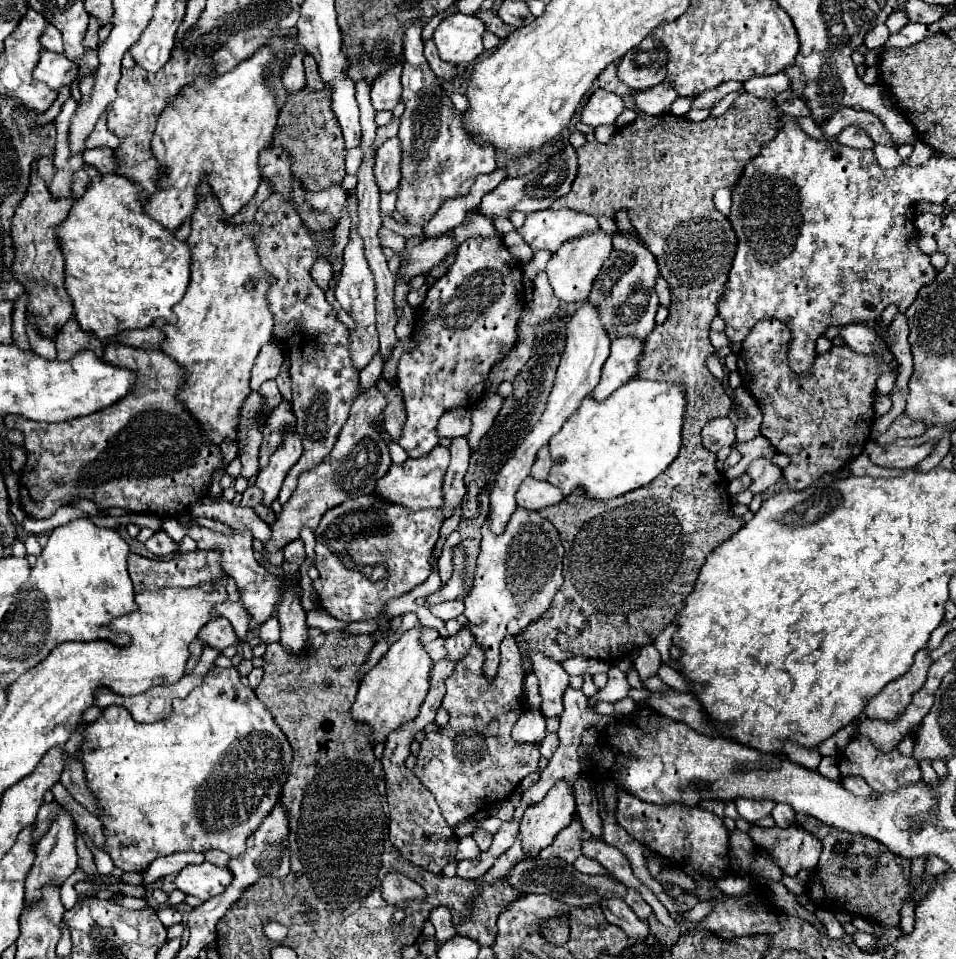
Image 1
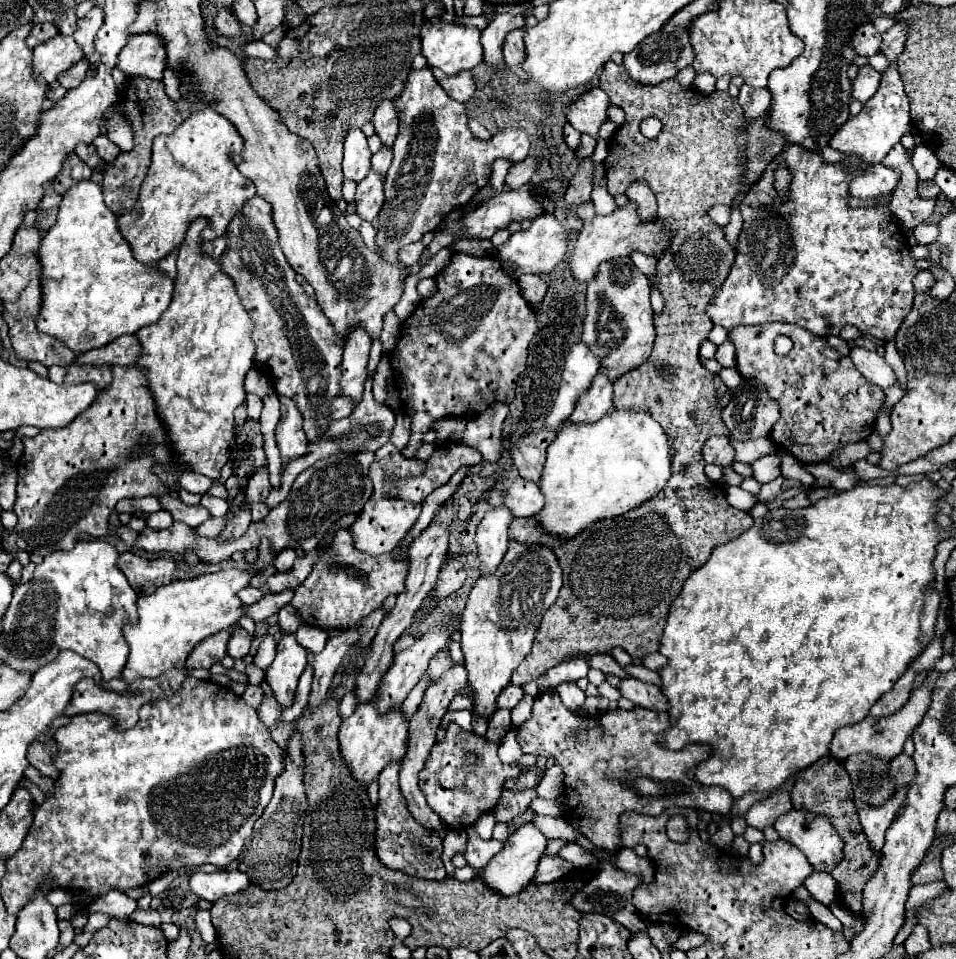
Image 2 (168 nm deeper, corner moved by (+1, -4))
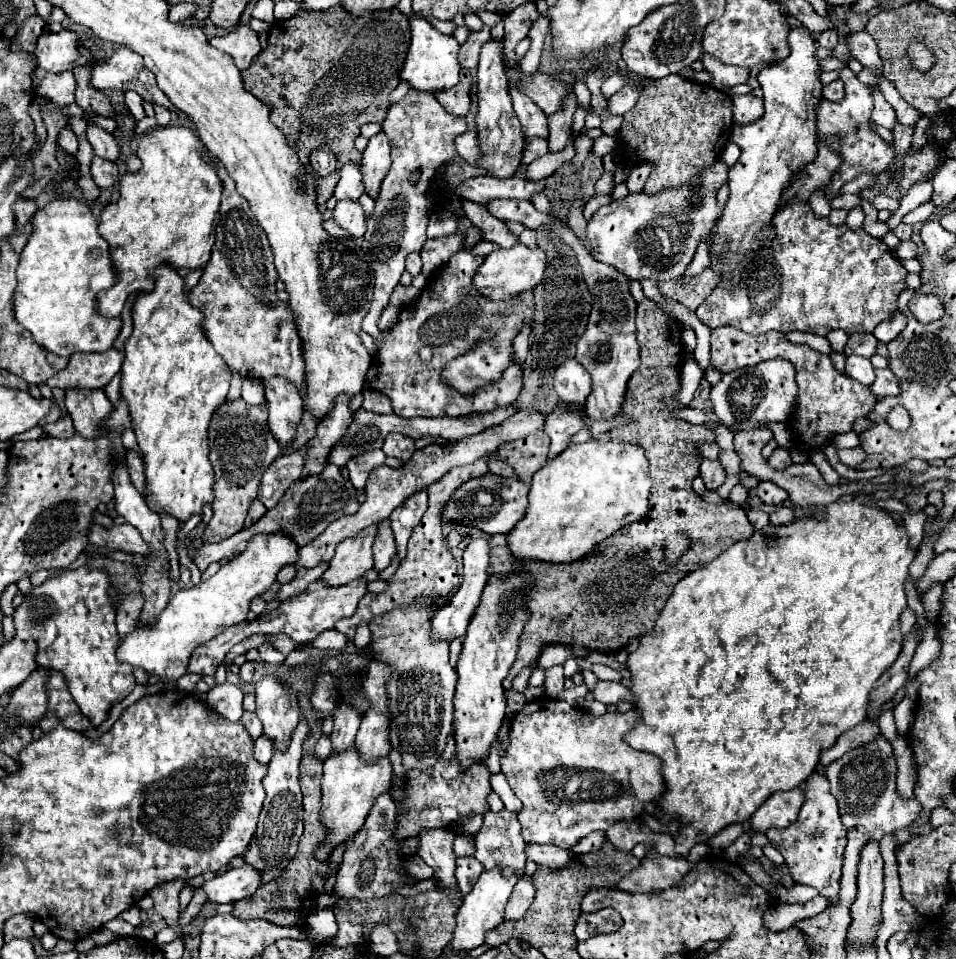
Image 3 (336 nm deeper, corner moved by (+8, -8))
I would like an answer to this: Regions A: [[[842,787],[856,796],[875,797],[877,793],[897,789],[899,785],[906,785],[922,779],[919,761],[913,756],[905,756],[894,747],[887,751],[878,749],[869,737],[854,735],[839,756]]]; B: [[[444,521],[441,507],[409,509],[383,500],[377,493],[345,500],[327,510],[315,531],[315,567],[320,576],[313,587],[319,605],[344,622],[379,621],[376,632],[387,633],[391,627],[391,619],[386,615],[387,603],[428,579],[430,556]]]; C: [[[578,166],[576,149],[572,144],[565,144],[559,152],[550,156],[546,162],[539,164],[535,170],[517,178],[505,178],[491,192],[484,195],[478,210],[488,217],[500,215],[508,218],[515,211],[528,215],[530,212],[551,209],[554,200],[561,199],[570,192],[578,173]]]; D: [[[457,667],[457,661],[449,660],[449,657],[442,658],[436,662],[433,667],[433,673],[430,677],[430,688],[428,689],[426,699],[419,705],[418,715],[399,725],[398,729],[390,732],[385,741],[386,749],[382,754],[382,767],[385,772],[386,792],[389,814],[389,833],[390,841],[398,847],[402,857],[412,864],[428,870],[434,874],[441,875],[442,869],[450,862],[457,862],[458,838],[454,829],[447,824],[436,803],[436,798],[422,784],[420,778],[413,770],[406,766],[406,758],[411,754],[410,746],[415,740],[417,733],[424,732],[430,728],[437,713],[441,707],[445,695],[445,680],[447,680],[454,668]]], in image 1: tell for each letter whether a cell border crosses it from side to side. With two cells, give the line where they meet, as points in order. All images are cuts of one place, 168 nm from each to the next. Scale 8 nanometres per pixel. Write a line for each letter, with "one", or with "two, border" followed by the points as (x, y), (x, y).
A: two, border (843, 777), (845, 775), (859, 775), (876, 793)
B: one
C: one
D: one

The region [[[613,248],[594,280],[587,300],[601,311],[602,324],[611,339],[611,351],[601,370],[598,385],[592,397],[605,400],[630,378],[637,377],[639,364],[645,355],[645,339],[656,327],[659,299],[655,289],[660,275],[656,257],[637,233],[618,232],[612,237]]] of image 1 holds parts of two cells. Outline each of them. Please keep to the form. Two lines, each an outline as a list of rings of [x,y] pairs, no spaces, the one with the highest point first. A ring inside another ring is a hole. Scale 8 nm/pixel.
[[[618,232],[612,237],[613,248],[594,280],[587,300],[601,311],[602,324],[610,339],[617,336],[635,336],[645,340],[656,327],[659,299],[655,289],[660,275],[656,257],[637,233]]]
[[[617,336],[611,339],[611,351],[601,370],[598,385],[592,397],[605,400],[630,378],[637,377],[639,364],[645,355],[645,340],[635,336]]]

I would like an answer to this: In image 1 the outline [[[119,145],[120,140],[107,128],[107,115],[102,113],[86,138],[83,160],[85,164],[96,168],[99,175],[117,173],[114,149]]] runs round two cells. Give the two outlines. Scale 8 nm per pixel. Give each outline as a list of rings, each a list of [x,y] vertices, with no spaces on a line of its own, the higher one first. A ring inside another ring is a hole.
[[[102,113],[86,138],[85,149],[107,147],[114,151],[120,145],[120,140],[107,128],[107,115]]]
[[[107,147],[85,149],[83,151],[85,164],[96,168],[99,175],[117,173],[118,162],[114,157],[114,151]]]

